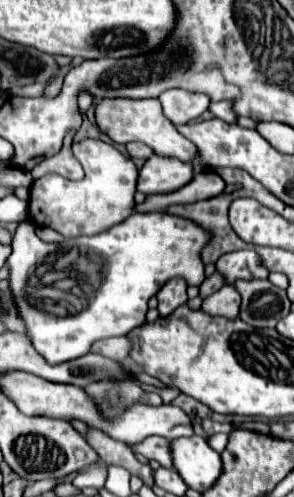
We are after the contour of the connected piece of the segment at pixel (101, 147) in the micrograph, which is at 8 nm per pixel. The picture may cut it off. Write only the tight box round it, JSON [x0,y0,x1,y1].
[29,139,137,239]

